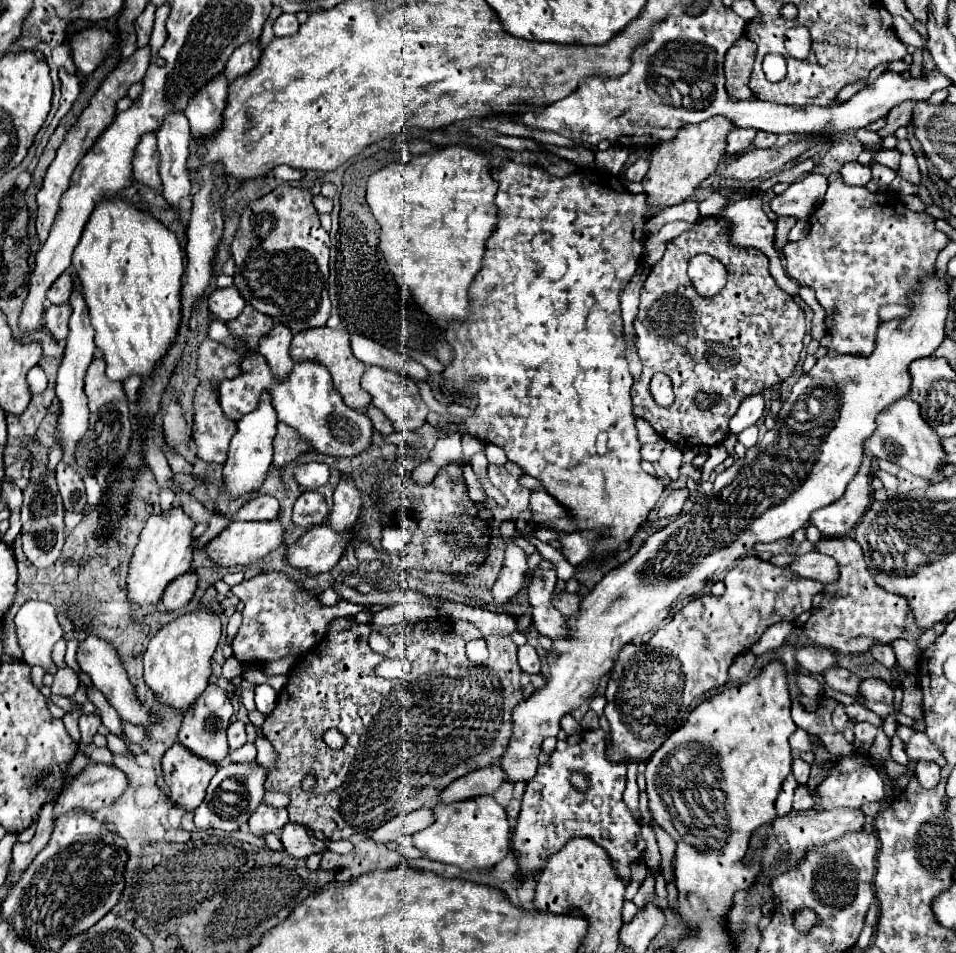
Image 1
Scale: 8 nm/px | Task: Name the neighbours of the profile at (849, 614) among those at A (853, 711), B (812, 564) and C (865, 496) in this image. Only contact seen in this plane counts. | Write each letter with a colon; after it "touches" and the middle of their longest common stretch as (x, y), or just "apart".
A: apart
B: touches (833, 560)
C: touches (837, 535)

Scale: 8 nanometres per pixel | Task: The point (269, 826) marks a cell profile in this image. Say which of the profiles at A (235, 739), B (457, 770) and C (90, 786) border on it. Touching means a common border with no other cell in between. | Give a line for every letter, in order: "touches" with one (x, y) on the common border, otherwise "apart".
A: apart
B: touches (288, 814)
C: apart

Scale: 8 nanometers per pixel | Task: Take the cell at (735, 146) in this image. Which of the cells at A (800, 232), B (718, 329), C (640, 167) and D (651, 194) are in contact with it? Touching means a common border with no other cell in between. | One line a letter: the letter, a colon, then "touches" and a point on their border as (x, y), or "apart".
A: apart
B: apart
C: apart
D: touches (725, 141)

